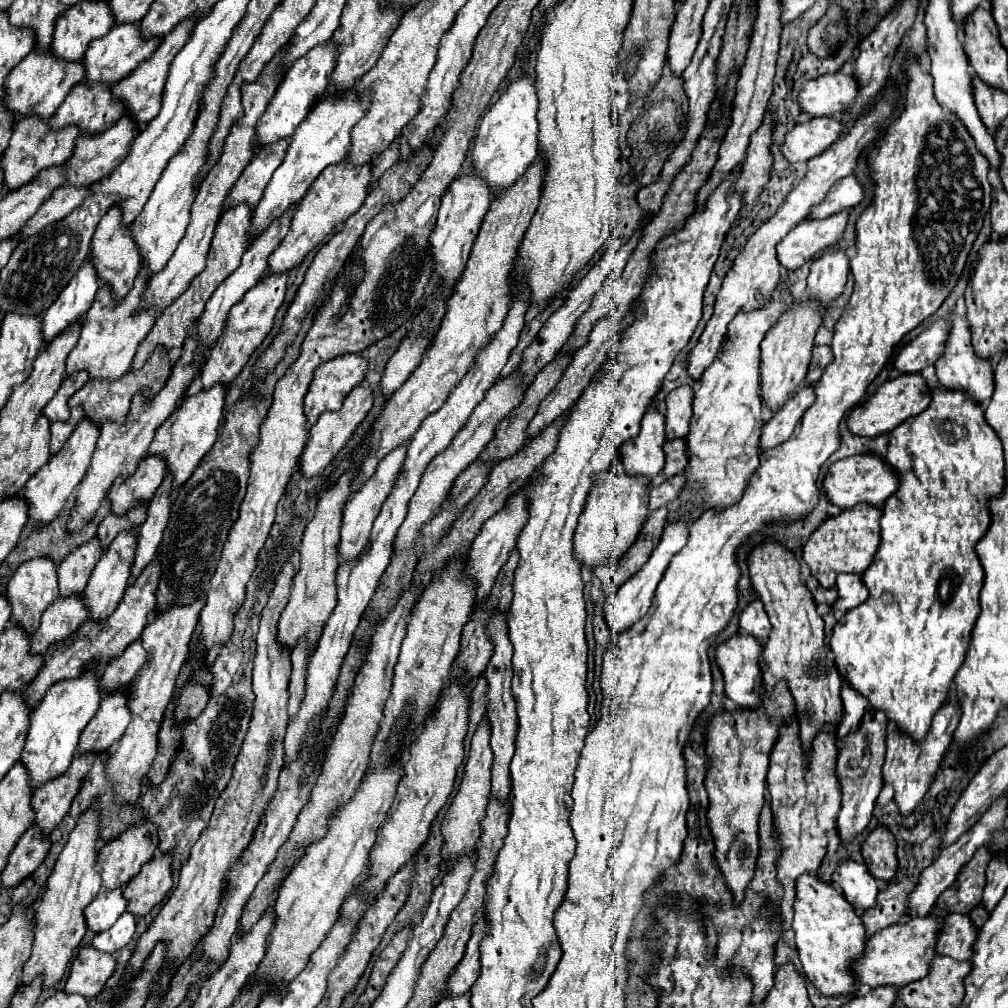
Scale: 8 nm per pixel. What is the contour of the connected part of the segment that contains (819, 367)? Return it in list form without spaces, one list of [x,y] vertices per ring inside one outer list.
[[[816,346],[812,350],[812,360],[810,360],[810,368],[808,368],[808,374],[806,374],[806,384],[814,384],[824,368],[830,364],[830,358],[832,358],[832,352],[828,346]]]

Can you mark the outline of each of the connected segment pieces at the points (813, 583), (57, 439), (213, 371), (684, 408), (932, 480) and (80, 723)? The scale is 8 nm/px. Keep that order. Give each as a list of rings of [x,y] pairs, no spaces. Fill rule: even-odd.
[[[808,576],[806,578],[806,586],[812,592],[816,604],[828,604],[828,606],[834,604],[834,600],[836,600],[836,590],[834,588],[828,588],[828,590],[822,588],[814,576]]]
[[[72,408],[72,416],[66,420],[66,422],[54,422],[50,426],[50,452],[56,454],[64,444],[66,440],[70,438],[72,430],[76,428],[76,424],[82,420],[82,408]]]
[[[288,274],[264,276],[254,288],[250,288],[250,292],[246,292],[244,300],[238,302],[230,310],[226,332],[222,332],[222,338],[218,338],[218,342],[210,350],[210,358],[202,366],[200,376],[202,376],[202,388],[204,390],[212,388],[212,384],[226,384],[228,386],[232,380],[236,380],[236,376],[242,372],[244,364],[250,360],[252,352],[268,336],[268,332],[270,332],[270,328],[274,324],[274,316],[276,316],[280,304],[284,302],[286,282],[288,282]]]
[[[680,386],[666,396],[666,440],[682,438],[688,434],[692,418],[692,386]]]
[[[930,388],[930,394],[932,402],[924,412],[890,432],[884,460],[900,482],[894,496],[882,506],[880,546],[874,562],[862,574],[868,598],[836,622],[830,638],[838,672],[870,702],[872,710],[884,710],[886,718],[894,720],[914,740],[926,736],[930,720],[946,702],[954,674],[970,646],[984,584],[982,564],[974,546],[988,532],[992,520],[988,498],[1000,494],[1006,480],[1003,446],[986,424],[982,406],[970,404],[962,392],[946,392],[946,388]]]
[[[90,664],[82,676],[74,680],[62,680],[50,686],[44,700],[30,714],[30,728],[26,734],[20,762],[22,766],[26,766],[28,780],[34,790],[46,784],[46,780],[52,780],[54,776],[60,776],[68,770],[78,748],[78,738],[100,706],[100,672],[102,666]]]

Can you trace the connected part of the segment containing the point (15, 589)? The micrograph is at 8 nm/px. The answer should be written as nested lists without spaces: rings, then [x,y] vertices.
[[[34,558],[22,564],[6,586],[6,600],[12,606],[12,622],[16,622],[28,636],[32,636],[40,624],[42,612],[58,598],[58,576],[56,564],[48,558]]]

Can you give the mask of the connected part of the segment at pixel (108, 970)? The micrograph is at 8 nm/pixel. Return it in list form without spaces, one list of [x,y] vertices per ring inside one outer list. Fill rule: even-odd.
[[[84,946],[78,950],[70,976],[64,984],[66,994],[80,994],[86,1000],[98,996],[104,990],[106,980],[112,976],[116,966],[116,958],[106,952],[98,952],[92,946]]]

